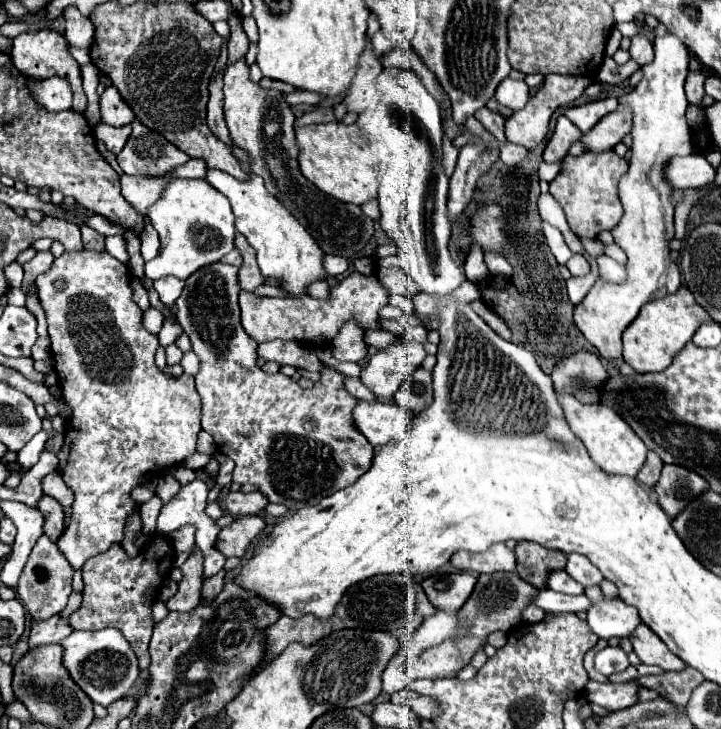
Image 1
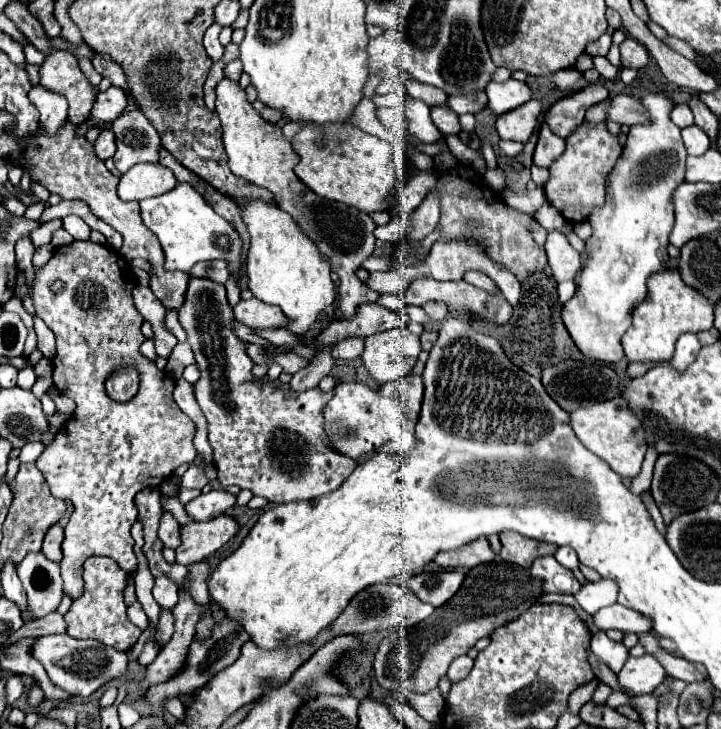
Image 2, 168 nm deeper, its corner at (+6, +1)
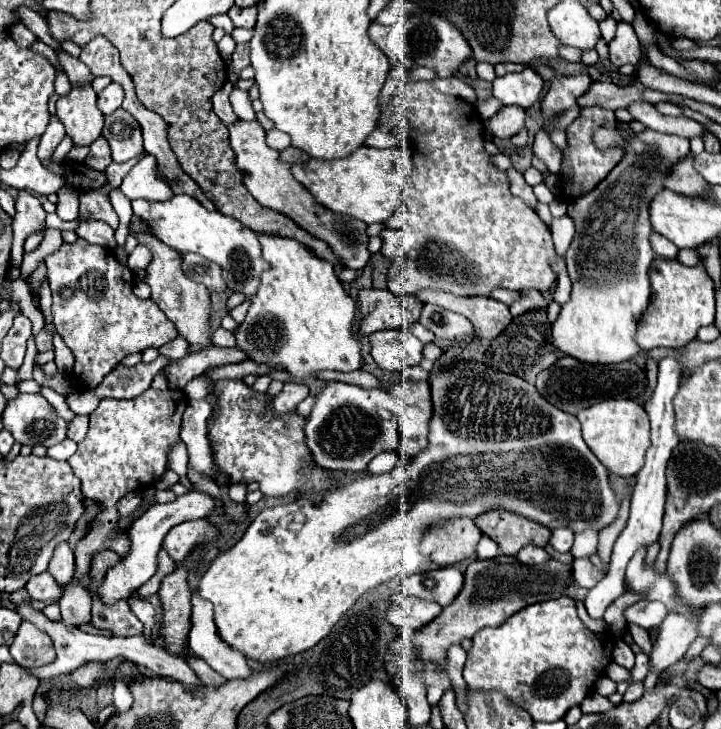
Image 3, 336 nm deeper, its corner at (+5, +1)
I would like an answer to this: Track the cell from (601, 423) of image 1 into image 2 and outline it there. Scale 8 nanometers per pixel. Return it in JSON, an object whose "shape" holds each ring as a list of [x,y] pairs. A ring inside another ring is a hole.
{"shape":[[[614,397],[610,401],[602,401],[572,411],[570,425],[576,437],[584,443],[584,447],[590,449],[600,459],[604,459],[612,467],[612,471],[616,471],[620,477],[632,479],[640,473],[644,453],[646,453],[646,435],[644,435],[644,427],[640,425],[640,419],[628,409],[624,397]]]}

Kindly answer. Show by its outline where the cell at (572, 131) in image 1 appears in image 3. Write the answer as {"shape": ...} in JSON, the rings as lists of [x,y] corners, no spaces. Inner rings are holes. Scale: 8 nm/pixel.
{"shape":[[[543,129],[535,135],[533,155],[535,155],[537,159],[541,159],[541,161],[547,165],[547,169],[549,169],[551,173],[559,173],[563,153],[561,153],[561,149],[557,149],[557,147],[551,143],[549,135],[547,135]]]}

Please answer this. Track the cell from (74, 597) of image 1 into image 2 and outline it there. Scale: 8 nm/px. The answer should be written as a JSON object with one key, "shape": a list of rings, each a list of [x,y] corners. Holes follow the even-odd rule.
{"shape":[[[54,611],[45,617],[24,623],[18,631],[10,635],[6,645],[10,645],[10,643],[14,643],[14,641],[18,641],[21,638],[36,638],[44,635],[62,634],[66,632],[66,629],[67,624],[64,617],[57,611]]]}

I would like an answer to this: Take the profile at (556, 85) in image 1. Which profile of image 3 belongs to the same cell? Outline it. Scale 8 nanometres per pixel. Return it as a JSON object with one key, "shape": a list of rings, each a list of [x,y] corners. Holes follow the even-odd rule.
{"shape":[[[511,105],[511,107],[501,107],[499,113],[489,119],[489,129],[493,131],[495,137],[509,139],[517,135],[525,127],[525,109]]]}

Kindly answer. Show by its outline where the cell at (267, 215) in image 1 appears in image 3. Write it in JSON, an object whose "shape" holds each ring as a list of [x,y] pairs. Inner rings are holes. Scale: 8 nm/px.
{"shape":[[[257,233],[261,241],[263,261],[269,263],[269,269],[261,273],[261,285],[257,293],[251,297],[251,307],[247,319],[239,325],[237,331],[237,347],[243,349],[253,361],[267,365],[281,365],[289,371],[297,381],[305,381],[309,375],[315,375],[321,369],[333,371],[355,371],[361,369],[361,353],[359,341],[353,335],[355,321],[355,301],[347,295],[343,285],[339,283],[333,265],[305,249],[299,241],[289,237],[269,237],[265,233]]]}

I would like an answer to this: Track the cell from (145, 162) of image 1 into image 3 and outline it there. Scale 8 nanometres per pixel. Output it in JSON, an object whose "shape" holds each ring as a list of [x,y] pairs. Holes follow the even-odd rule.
{"shape":[[[123,109],[105,117],[105,127],[101,133],[113,151],[115,163],[125,163],[143,153],[143,133],[137,121]]]}

